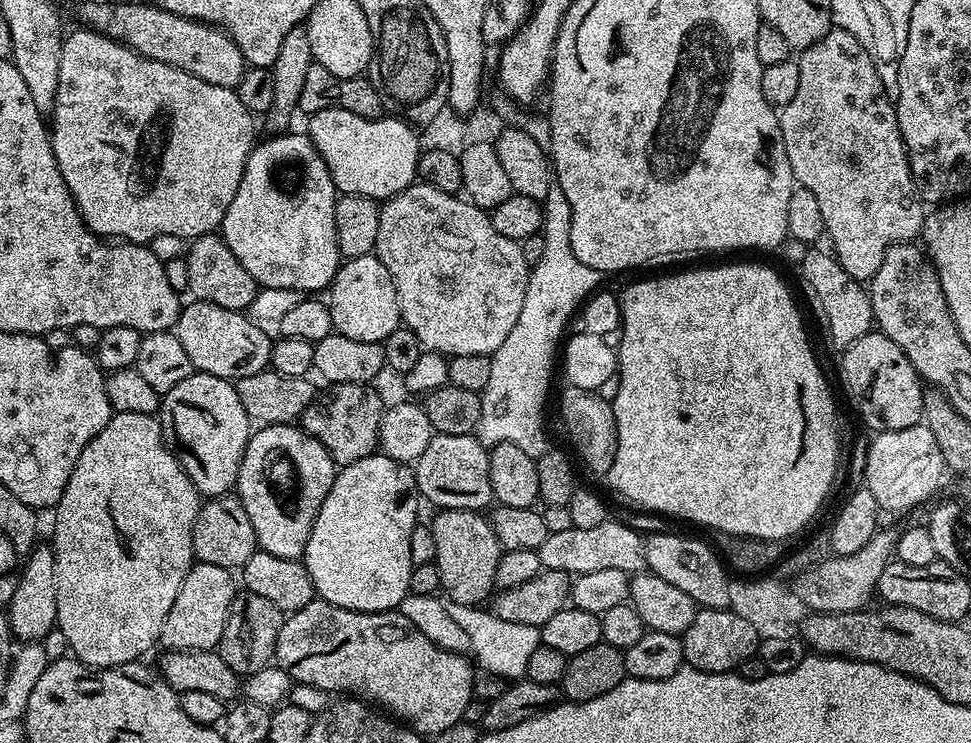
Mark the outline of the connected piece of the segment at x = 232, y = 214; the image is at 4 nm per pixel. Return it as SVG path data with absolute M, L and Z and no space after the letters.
M292 131L269 135L269 140L261 139L253 147L248 161L244 163L242 182L238 182L238 194L234 194L234 202L230 202L230 210L226 210L219 231L226 246L234 250L234 258L242 262L246 274L250 274L250 278L254 278L260 288L320 294L331 285L342 263L334 226L338 193L328 167L312 145L312 139L306 134L300 133L299 136Z

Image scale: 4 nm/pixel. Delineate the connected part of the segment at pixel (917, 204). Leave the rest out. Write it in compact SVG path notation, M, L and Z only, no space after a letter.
M834 26L814 46L799 53L798 90L794 99L778 112L792 179L818 198L827 239L832 239L831 251L846 274L861 282L871 281L891 244L912 242L921 235L926 215L912 181L896 105L893 97L886 94L876 66L854 34Z

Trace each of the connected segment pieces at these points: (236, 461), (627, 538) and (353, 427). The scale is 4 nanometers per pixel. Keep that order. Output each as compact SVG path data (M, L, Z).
M193 371L192 376L178 382L174 390L163 393L158 419L165 443L174 449L182 470L189 475L201 497L223 496L235 489L236 479L240 473L240 463L248 445L250 421L246 410L242 410L242 402L238 402L238 390L233 381Z
M607 520L593 529L564 526L564 529L551 531L546 542L537 549L541 567L548 571L558 570L577 576L593 570L622 570L629 574L643 571L647 565L644 554L645 541L632 528Z
M333 384L317 391L316 396L306 406L301 414L298 424L305 432L314 437L330 454L330 458L337 466L343 466L350 462L358 462L358 458L366 458L377 451L379 445L379 426L386 409L386 401L375 392L375 387L367 384Z

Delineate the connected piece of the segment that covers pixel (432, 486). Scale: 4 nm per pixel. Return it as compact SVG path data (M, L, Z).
M435 433L414 463L414 471L419 495L436 508L479 511L491 503L488 451L475 435Z

